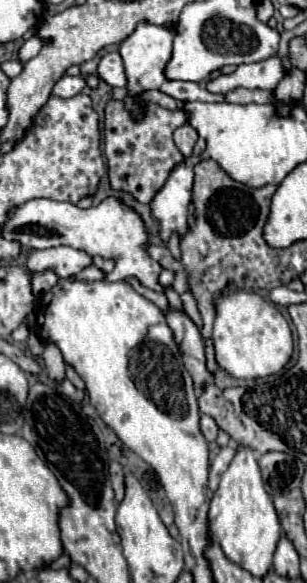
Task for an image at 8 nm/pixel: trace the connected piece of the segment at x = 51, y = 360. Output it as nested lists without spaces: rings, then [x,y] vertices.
[[[47,343],[45,353],[41,357],[43,357],[43,363],[45,363],[49,379],[63,381],[65,379],[65,361],[63,361],[63,355],[61,355],[59,347],[53,345],[53,343]]]

